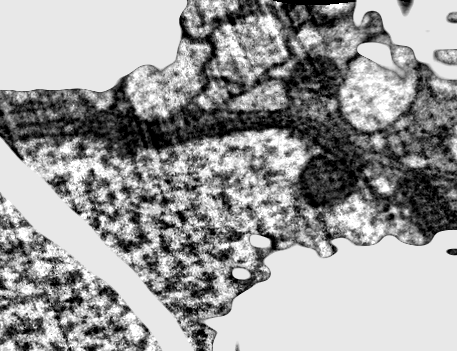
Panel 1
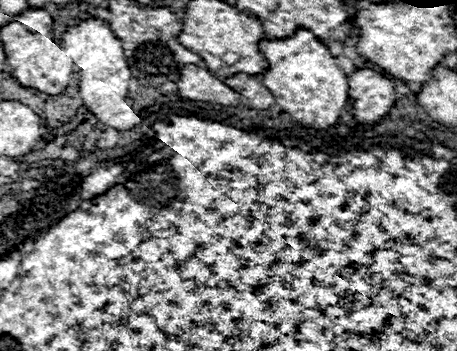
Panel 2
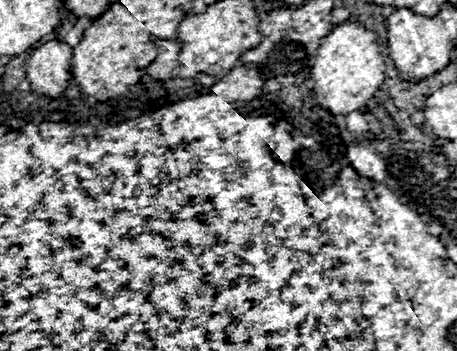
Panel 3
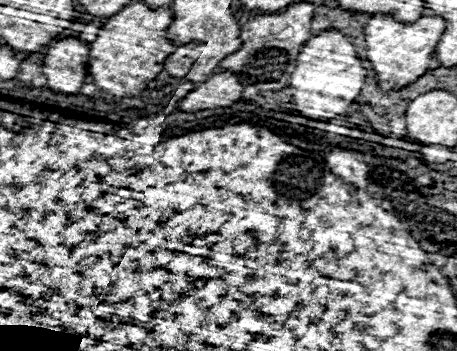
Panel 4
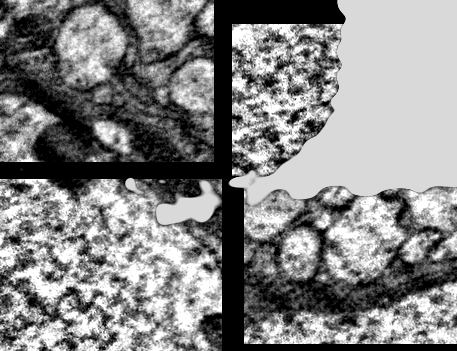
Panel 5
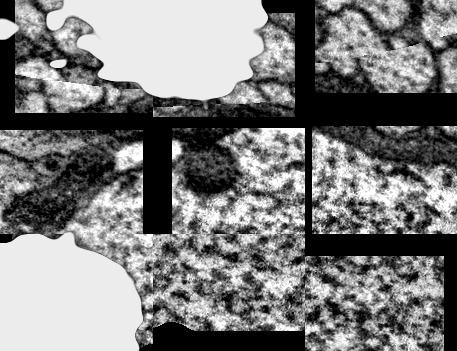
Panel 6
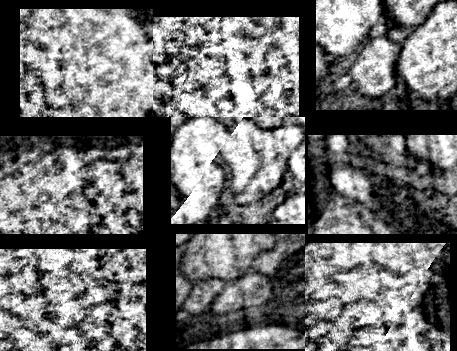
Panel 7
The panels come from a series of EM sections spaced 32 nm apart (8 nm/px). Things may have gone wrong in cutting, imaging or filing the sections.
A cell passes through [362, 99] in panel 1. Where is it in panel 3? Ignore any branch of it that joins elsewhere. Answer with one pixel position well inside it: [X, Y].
[347, 69]

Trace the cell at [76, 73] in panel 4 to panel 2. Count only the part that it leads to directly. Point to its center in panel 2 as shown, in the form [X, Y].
[371, 95]

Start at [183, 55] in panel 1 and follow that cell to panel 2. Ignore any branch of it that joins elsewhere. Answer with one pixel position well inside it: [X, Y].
[303, 75]

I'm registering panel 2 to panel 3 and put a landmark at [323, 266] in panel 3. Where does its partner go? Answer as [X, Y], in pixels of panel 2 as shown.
[122, 311]

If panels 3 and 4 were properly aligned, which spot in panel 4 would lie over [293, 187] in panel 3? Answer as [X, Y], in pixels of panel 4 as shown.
[295, 220]

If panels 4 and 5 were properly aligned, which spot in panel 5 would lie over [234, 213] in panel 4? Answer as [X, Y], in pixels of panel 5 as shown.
[6, 197]

